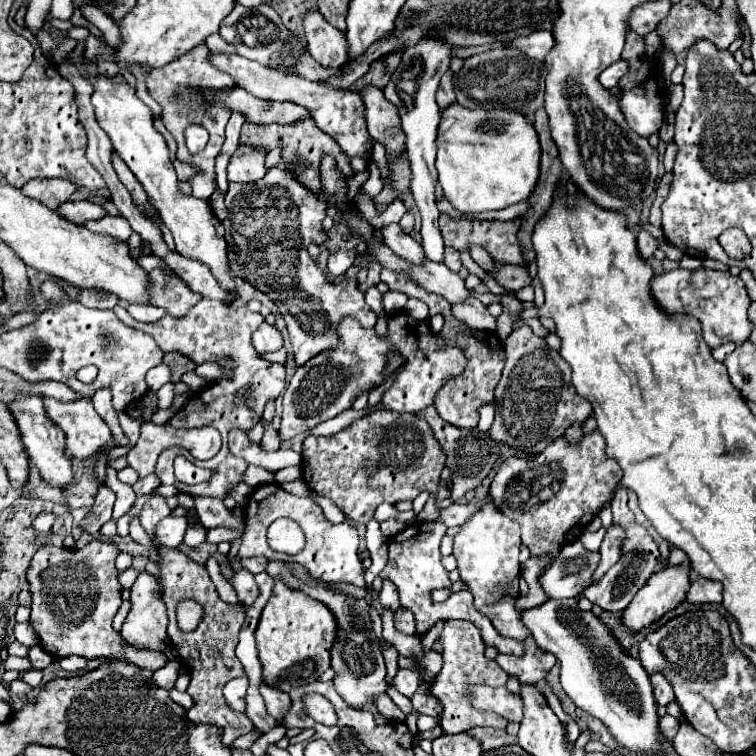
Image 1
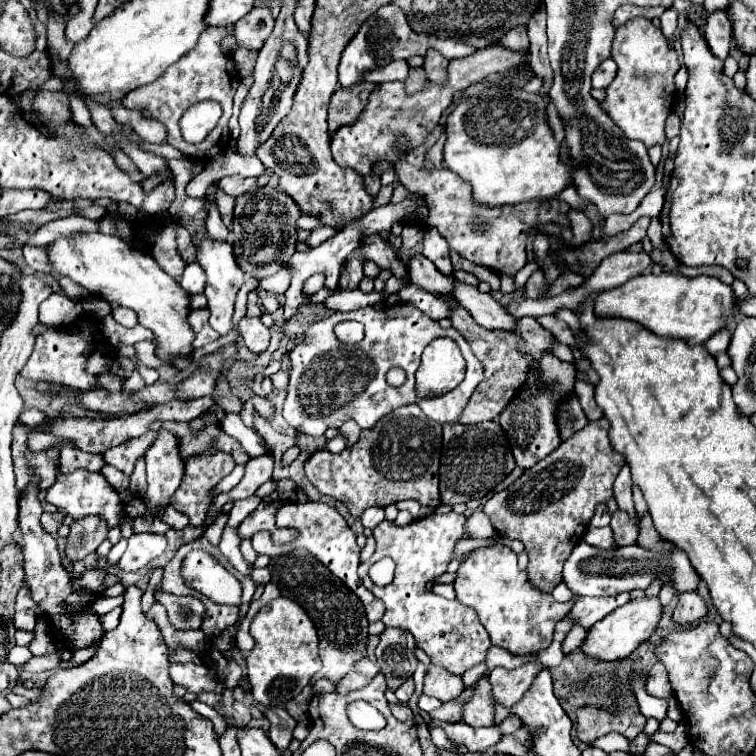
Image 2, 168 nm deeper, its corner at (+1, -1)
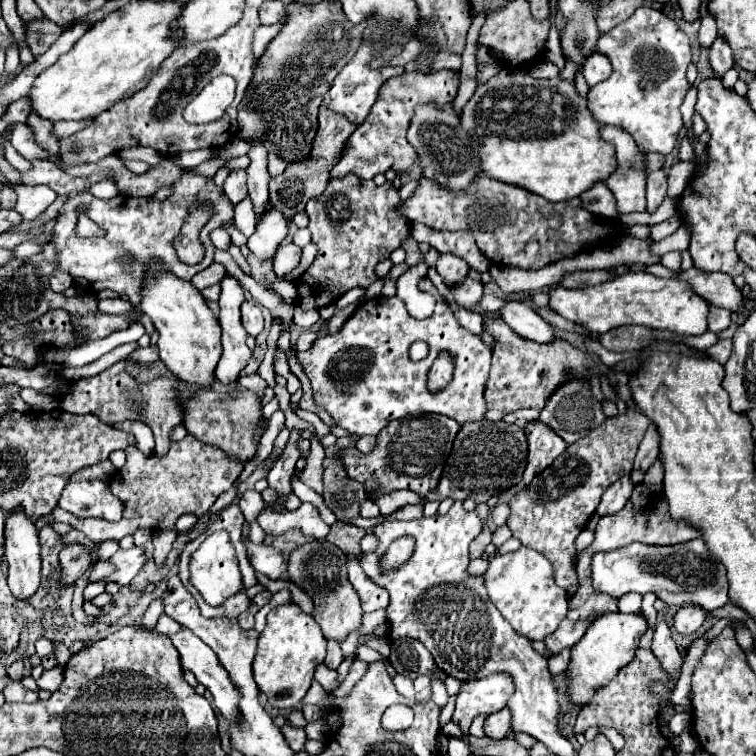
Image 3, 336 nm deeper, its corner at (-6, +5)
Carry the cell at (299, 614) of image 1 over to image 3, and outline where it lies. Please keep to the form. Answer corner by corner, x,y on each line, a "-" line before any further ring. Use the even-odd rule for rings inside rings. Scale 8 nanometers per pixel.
297,604
279,606
279,610
269,612
267,626
259,636
257,654
253,660
253,676
259,690
269,698
269,704
273,708
297,708
295,704
303,700
313,682
315,666
323,660
325,636
311,616
307,616

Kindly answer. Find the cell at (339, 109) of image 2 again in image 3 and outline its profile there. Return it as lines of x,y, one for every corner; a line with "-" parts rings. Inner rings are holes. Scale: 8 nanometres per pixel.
321,106
319,112
319,128
317,134
313,138
313,146
311,146
311,154
303,160
295,160
289,162
285,172
279,178
271,178
269,182
269,202
271,208
281,212
287,220
293,220
295,214
305,210
305,204
311,198
317,198
323,194
327,182
329,182
329,170
339,162
343,144
347,140
347,136
355,130
355,126
351,126
351,122
347,122
347,118
343,118
341,114
335,114
331,110
327,110
325,106

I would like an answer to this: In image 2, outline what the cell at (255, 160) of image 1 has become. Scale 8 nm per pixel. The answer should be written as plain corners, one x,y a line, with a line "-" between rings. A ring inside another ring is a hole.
226,176
226,178
222,178
220,182
218,182
218,186
224,190
224,192
228,192
230,196
238,196
238,194
242,194
242,192
248,192
248,190
252,190
254,186
256,186
256,178
242,178
242,176

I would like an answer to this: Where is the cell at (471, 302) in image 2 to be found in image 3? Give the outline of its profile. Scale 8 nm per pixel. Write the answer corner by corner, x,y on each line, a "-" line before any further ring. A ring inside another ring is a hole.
517,300
507,302
501,308
501,318
515,334
519,334
525,340
547,344
557,338
553,328
531,306
523,302
517,302

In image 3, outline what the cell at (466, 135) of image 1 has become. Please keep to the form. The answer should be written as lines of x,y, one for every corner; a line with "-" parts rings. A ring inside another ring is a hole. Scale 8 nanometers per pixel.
501,70
485,84
477,86
471,100
463,106
461,120
463,128
475,130
483,142
477,150
481,156
481,168
487,176
531,190
549,202
575,198
597,182
607,180
617,170
615,146
599,136
601,124
591,116
587,98
577,92
575,82
567,82
559,76
549,80
535,80
529,76
529,72
523,70

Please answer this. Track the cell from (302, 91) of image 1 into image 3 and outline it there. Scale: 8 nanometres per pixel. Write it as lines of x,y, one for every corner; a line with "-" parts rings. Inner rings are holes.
439,70
433,74
419,74
419,72
405,72
401,76
395,76
387,80
381,86
379,98
371,108
371,114
359,126
349,138
351,146
347,148
347,154
341,156
339,164
331,168
331,178
343,178
347,174
355,174
361,180
371,180
375,174
395,170
405,172
409,166
417,162
415,150
411,150
409,142
405,140
407,126
411,122
411,114
415,104
419,102
435,102
439,106
451,102
457,96
459,88
459,74
451,70

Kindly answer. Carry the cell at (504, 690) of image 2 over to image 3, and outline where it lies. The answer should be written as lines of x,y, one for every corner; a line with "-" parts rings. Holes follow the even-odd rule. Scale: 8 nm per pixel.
491,674
479,682
463,682
455,700
453,722
469,736
469,726
479,714
493,714
507,706
507,700
515,692
515,684
507,674

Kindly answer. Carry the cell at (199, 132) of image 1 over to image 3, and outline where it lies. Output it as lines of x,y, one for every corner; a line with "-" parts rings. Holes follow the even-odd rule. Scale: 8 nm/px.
217,76
213,78
185,108
183,116
191,124
205,124
213,122
223,116
225,108
233,102
235,96
235,80
231,76

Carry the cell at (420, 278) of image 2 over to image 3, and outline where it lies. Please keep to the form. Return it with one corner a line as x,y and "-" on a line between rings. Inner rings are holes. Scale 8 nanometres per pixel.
467,278
467,282
463,282
463,286
455,286
455,290
449,290
449,292
461,308
475,310
483,298
483,284

